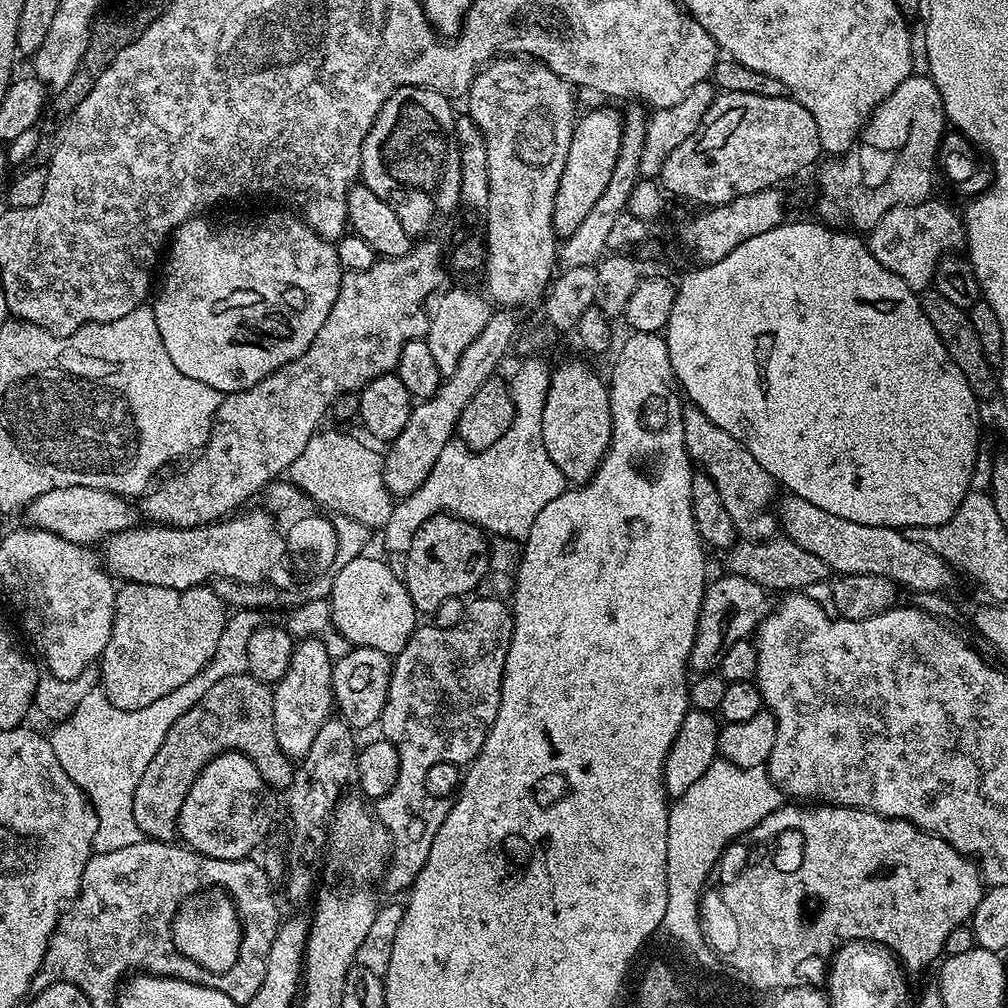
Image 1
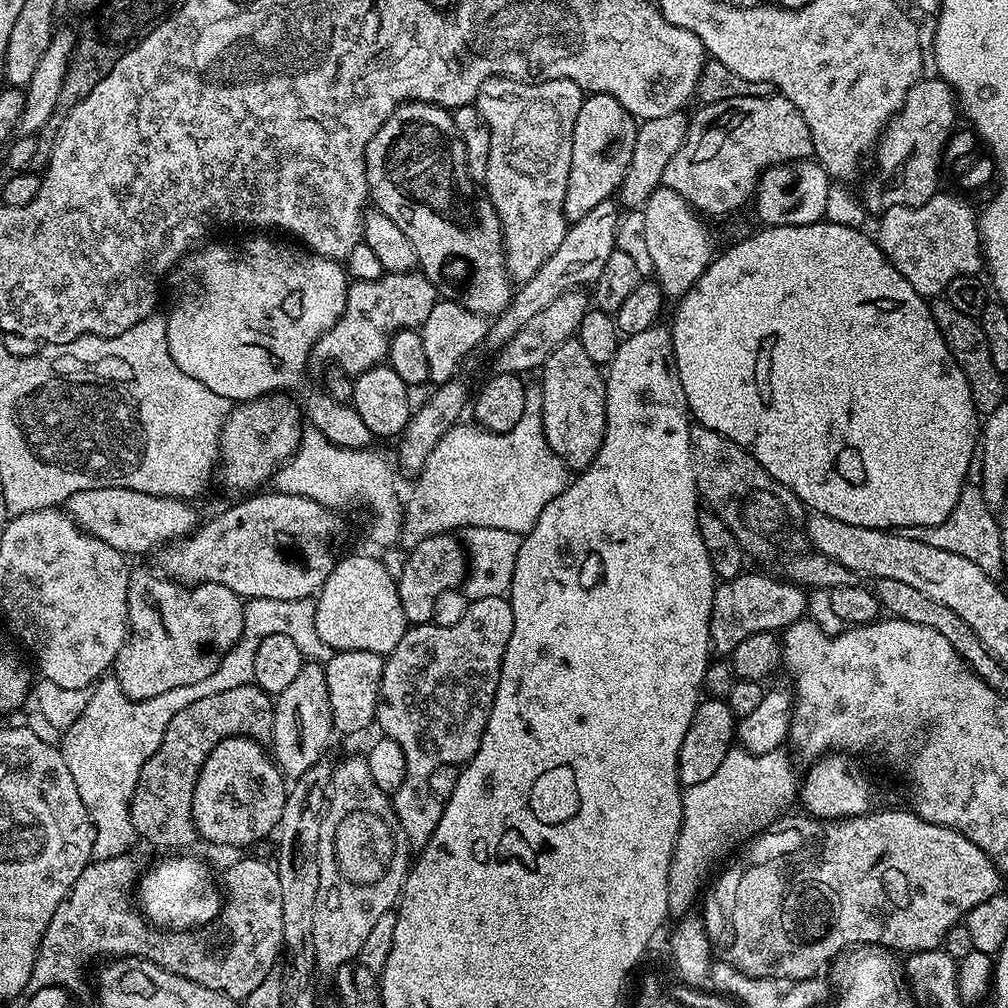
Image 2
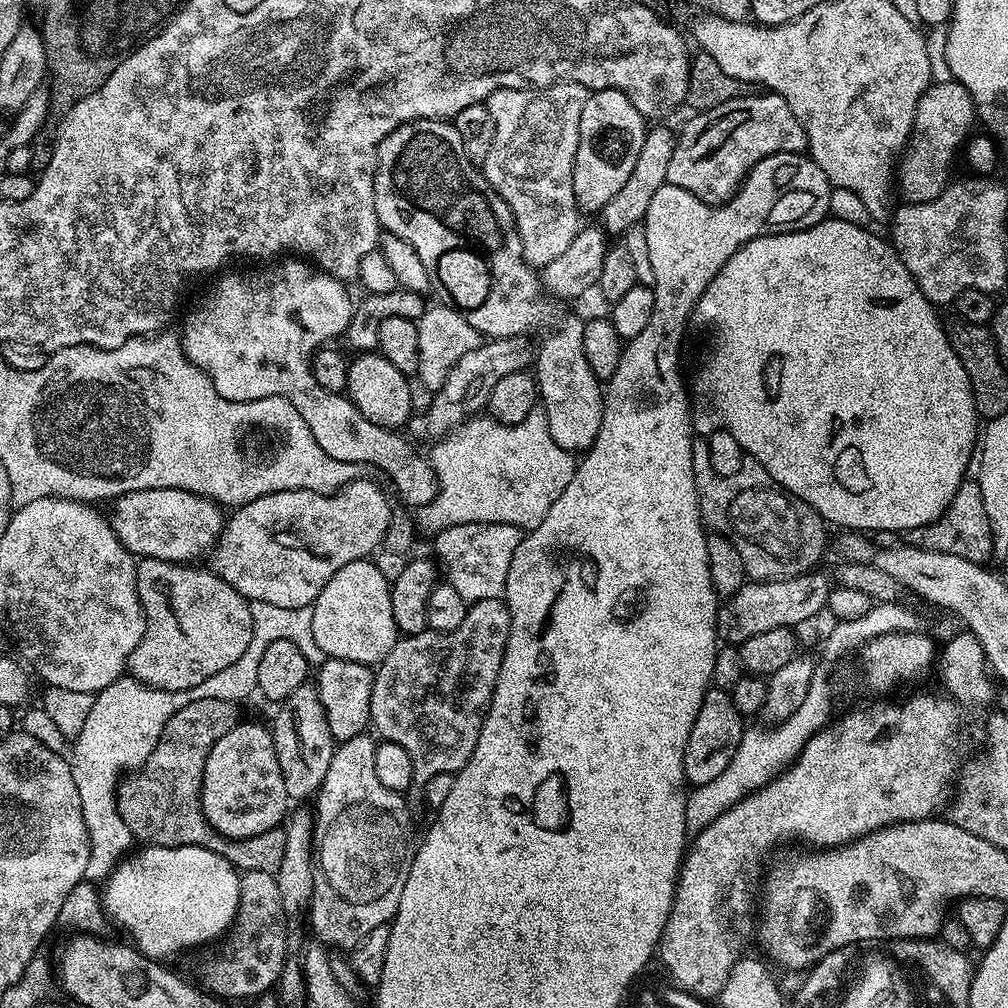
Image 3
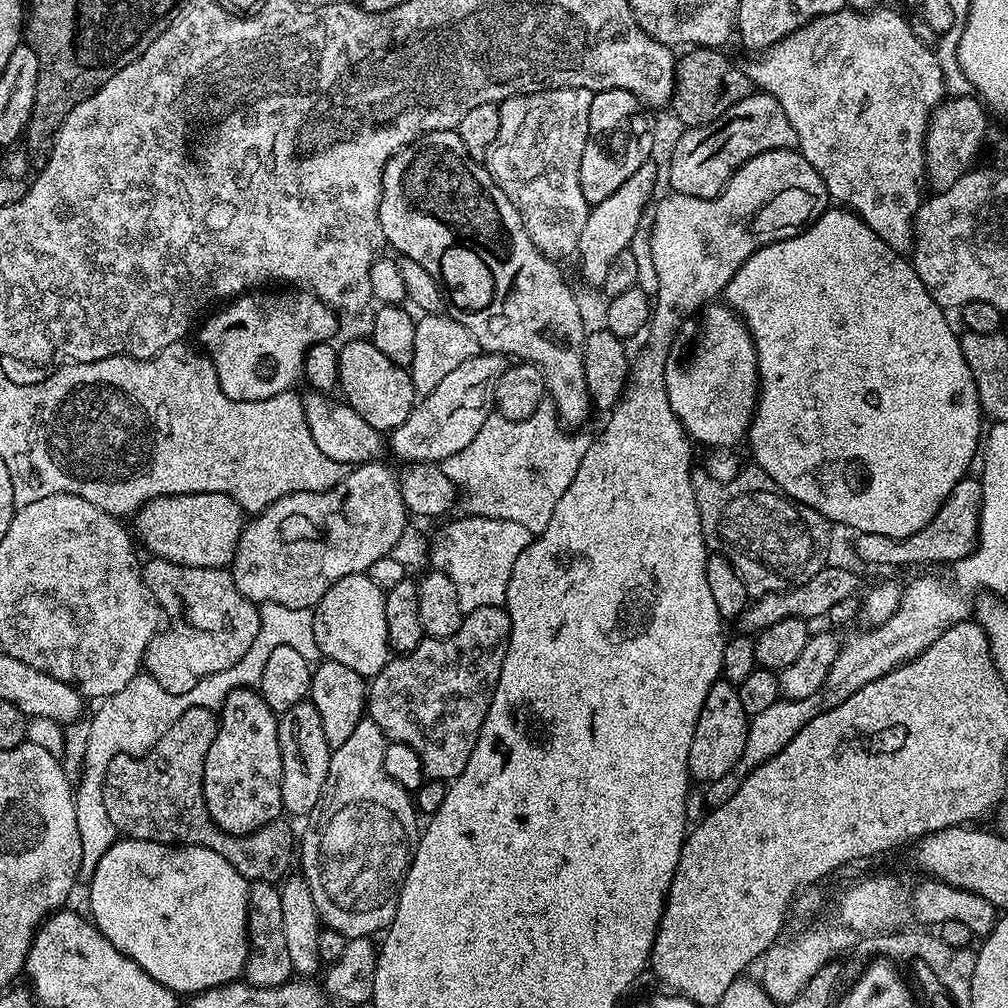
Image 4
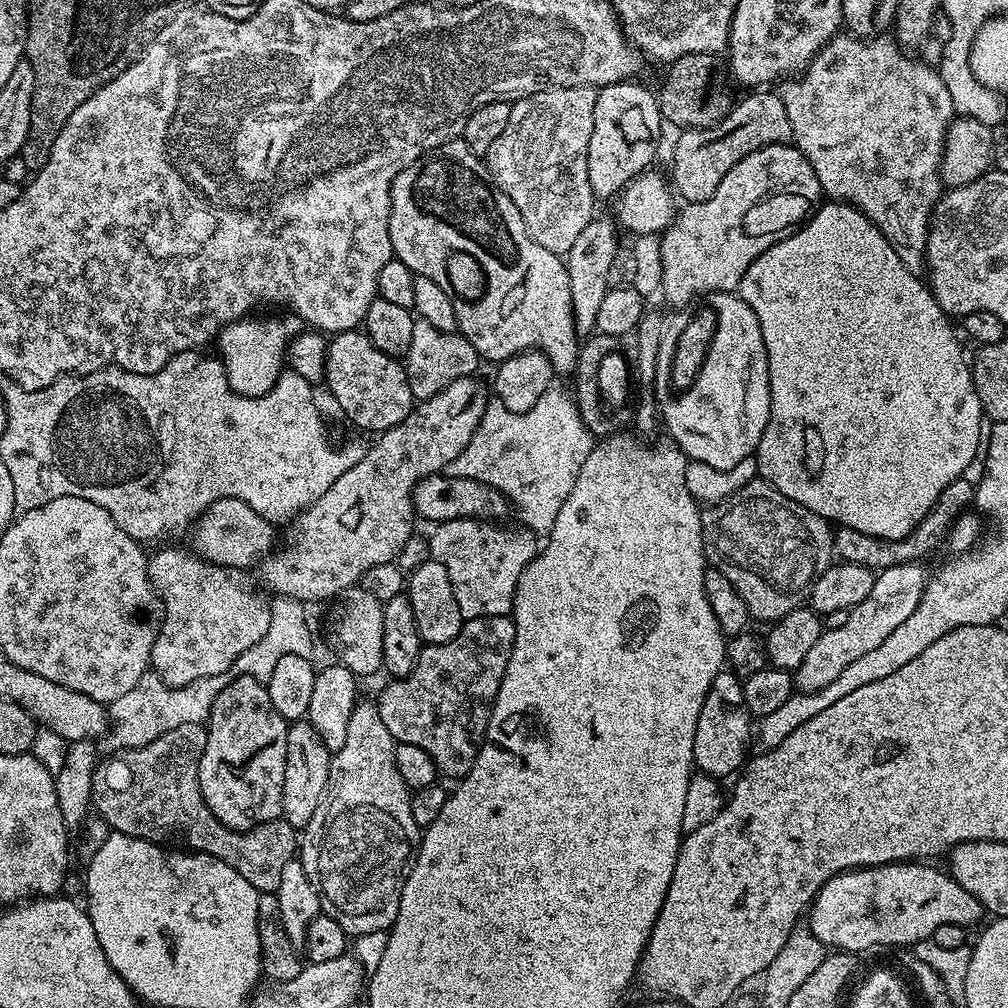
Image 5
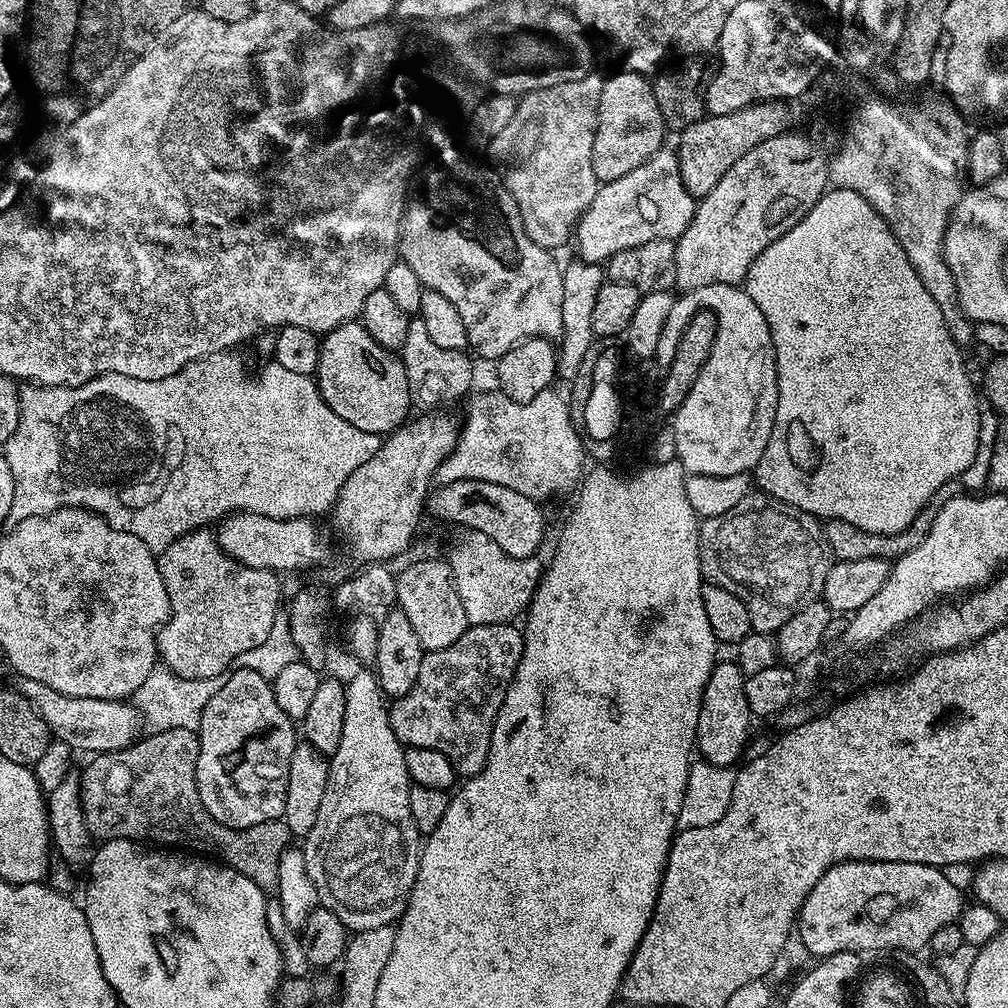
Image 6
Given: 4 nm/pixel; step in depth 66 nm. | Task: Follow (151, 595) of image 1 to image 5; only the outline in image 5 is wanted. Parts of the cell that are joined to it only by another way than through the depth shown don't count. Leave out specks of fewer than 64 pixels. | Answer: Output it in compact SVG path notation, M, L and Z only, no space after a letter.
M160 548L148 557L148 573L150 582L164 604L164 619L152 647L150 668L172 688L184 687L198 679L229 671L239 656L261 641L268 630L271 610L269 597L259 596L252 589L251 582L244 577L247 575L239 568L218 566L188 550L183 552L180 548Z

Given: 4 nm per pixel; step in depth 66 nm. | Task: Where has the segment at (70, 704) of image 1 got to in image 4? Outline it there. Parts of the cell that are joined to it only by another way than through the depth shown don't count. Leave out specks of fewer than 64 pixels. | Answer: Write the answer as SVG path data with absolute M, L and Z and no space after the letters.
M118 691L117 694L107 696L99 704L101 705L95 712L89 728L83 718L77 718L71 724L63 725L62 728L62 732L64 732L64 756L62 752L64 772L70 780L74 780L81 771L80 785L79 782L75 785L74 795L76 797L76 817L78 818L78 838L82 838L82 862L80 863L78 880L84 886L91 882L98 862L102 862L102 854L106 854L106 850L110 850L110 846L118 839L114 822L110 822L110 814L106 814L104 779L106 778L106 770L109 769L110 762L114 757L128 756L128 750L122 750L122 693Z

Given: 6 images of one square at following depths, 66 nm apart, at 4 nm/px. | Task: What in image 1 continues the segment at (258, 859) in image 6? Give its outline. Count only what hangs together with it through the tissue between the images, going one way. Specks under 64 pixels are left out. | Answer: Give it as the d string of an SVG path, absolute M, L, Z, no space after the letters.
M247 672L215 682L190 710L182 714L166 734L162 746L146 766L134 790L134 820L149 840L175 841L178 814L190 786L215 756L224 752L241 752L258 766L262 778L273 790L287 789L292 782L293 757L280 747L274 730L273 689Z

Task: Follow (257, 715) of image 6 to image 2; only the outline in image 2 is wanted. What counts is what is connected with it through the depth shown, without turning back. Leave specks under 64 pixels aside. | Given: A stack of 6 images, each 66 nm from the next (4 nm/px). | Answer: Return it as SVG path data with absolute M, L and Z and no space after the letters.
M231 736L210 750L192 791L190 815L201 841L209 840L224 848L248 848L267 836L271 837L279 828L282 806L287 797L285 777L276 767L276 761L266 751L265 745L259 740L251 740L249 736Z

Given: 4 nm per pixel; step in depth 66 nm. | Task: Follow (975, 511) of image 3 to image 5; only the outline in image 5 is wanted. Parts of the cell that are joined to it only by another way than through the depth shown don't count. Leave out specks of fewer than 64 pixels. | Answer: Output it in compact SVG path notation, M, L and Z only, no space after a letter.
M963 478L950 482L950 486L946 486L946 490L942 490L938 502L932 507L930 514L926 514L923 522L913 532L906 534L906 538L898 538L897 540L874 538L870 534L862 534L853 528L837 527L834 532L835 555L845 564L857 564L873 570L923 561L925 559L923 556L930 555L943 540L945 543L956 519L965 515L973 507L975 499L975 483Z

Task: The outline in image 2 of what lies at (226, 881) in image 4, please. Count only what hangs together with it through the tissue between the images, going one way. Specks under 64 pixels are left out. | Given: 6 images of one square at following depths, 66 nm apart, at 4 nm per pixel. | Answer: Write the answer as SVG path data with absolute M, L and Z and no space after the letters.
M192 854L173 855L176 856L173 860L162 861L149 876L147 873L139 881L138 900L143 915L161 930L200 928L221 915L222 892L217 881L216 884L212 881L211 870L202 861L188 855Z

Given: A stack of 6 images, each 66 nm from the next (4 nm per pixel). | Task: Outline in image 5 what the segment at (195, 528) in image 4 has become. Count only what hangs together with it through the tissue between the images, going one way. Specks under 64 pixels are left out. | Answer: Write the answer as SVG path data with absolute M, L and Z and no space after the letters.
M222 498L211 504L195 521L192 532L191 551L218 566L248 570L248 567L259 565L260 561L273 551L278 540L273 521L262 518L246 502L238 498Z

